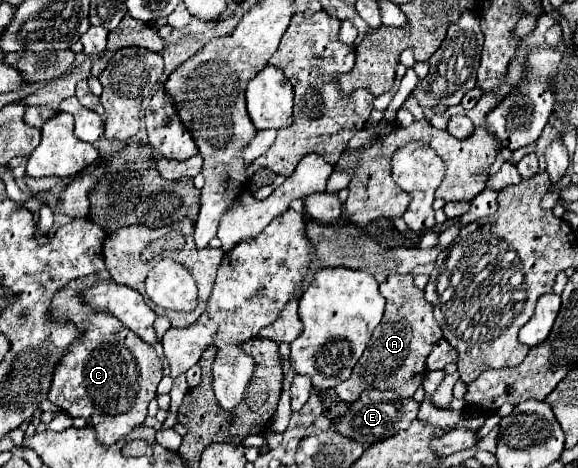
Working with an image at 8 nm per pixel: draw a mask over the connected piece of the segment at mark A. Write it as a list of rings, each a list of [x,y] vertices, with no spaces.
[[[389,275],[379,285],[379,293],[387,299],[383,321],[373,331],[371,343],[353,367],[351,377],[335,387],[337,395],[347,403],[355,401],[365,389],[395,391],[411,397],[415,389],[421,387],[427,375],[427,355],[441,337],[441,329],[433,317],[433,305],[425,299],[425,293],[413,285],[413,275]]]

